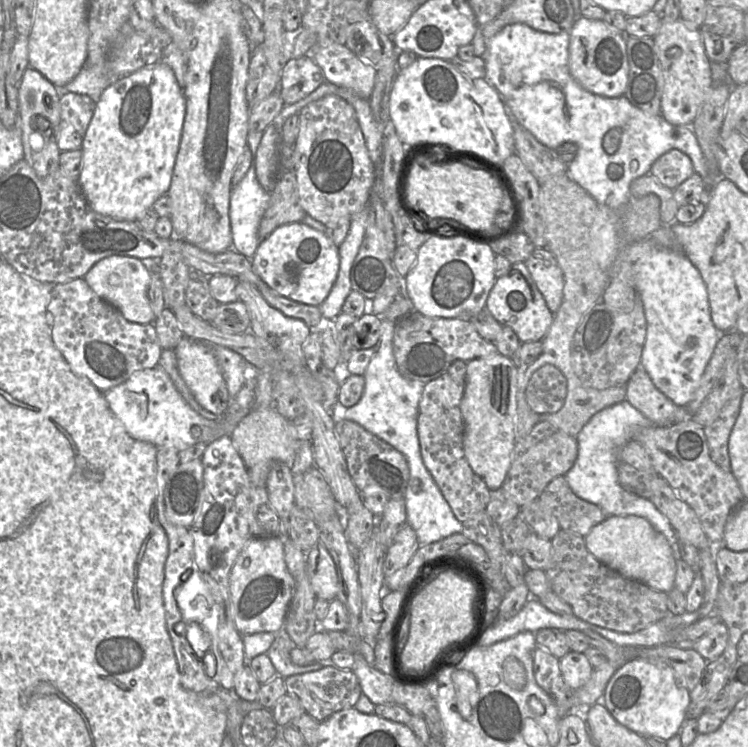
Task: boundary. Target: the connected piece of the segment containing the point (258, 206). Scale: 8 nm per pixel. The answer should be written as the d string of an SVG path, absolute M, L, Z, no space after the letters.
M248 132L247 145L252 149L252 160L248 172L231 192L229 201L229 219L232 235L232 248L237 253L248 259L252 259L259 245L259 225L261 219L270 204L270 193L263 190L256 178L255 158L263 132Z

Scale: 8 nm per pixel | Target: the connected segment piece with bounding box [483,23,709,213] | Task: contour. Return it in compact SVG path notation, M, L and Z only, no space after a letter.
M516 23L516 24L511 24L511 25L507 25L506 27L504 27L502 30L500 30L495 36L493 36L491 39L487 39L487 50L485 55L483 56L483 59L485 61L485 66L486 66L486 76L485 79L486 81L491 84L497 91L498 93L501 95L509 113L510 113L510 121L511 118L515 118L521 125L523 125L527 130L529 130L534 137L540 141L542 144L544 144L545 146L547 146L550 149L555 150L556 148L558 148L561 144L565 143L565 142L570 142L570 143L575 143L578 146L578 151L576 154L576 157L574 158L573 161L571 161L568 165L567 165L567 176L573 180L574 182L576 182L579 186L581 186L585 191L587 191L600 205L606 206L607 208L617 211L618 213L621 212L621 210L624 208L624 206L627 204L629 198L630 198L630 184L631 182L638 178L641 177L643 175L646 174L650 174L650 170L651 167L653 165L653 163L664 153L672 150L672 149L677 149L680 150L681 152L685 153L692 161L693 164L693 169L694 172L699 174L705 181L705 186L706 186L706 181L708 181L708 177L709 177L709 173L707 170L707 166L706 166L706 160L705 157L701 151L701 148L699 146L699 143L697 141L697 138L694 134L694 132L692 131L690 126L676 126L673 124L670 124L669 122L667 122L661 115L650 115L645 113L644 111L642 111L641 109L633 106L630 101L624 97L624 96L620 96L620 97L616 97L616 98L608 98L608 97L603 97L603 96L599 96L596 94L593 94L585 89L583 89L571 76L570 71L569 71L569 43L570 43L570 32L569 31L564 31L558 34L550 34L550 33L543 33L540 31L537 31L525 24L522 23Z

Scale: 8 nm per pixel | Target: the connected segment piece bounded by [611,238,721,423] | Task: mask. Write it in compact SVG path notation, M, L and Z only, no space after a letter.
M646 238L629 245L620 253L611 270L612 277L632 285L643 304L646 338L640 366L646 371L655 387L678 406L672 423L690 418L686 406L699 386L721 335L711 320L707 288L700 272L683 253L661 248L650 238Z

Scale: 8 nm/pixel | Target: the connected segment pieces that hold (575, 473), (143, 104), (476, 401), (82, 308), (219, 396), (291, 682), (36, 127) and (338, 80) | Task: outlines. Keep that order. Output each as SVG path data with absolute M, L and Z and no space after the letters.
M624 400L608 406L594 414L576 436L578 455L571 469L564 476L573 493L579 498L600 507L606 516L635 515L647 519L664 535L676 561L681 559L679 539L668 519L649 500L624 490L619 482L616 463L621 449L635 440L637 432L643 428L658 426L640 411Z
M162 62L119 79L101 94L82 142L81 190L97 213L117 220L136 221L162 195L167 194L179 150L186 112L183 90L172 69Z
M497 353L486 358L467 361L466 385L460 402L460 411L465 424L464 455L473 472L486 483L492 493L496 493L501 488L512 461L516 442L517 391L518 370L509 357Z
M83 278L54 285L48 312L56 348L74 373L87 379L102 394L124 383L135 372L159 365L162 348L154 324L138 324L126 320L115 307L99 298Z
M184 336L174 348L178 370L203 409L224 415L229 400L227 386L214 355L205 345Z
M324 665L316 671L292 675L283 680L286 694L297 699L305 712L317 722L326 720L335 712L353 708L362 694L355 674L333 665Z
M28 67L18 85L18 125L22 132L24 160L32 166L33 156L51 142L56 142L60 123L61 91L38 71Z
M345 45L314 46L309 54L320 67L325 81L347 88L361 98L370 99L376 70Z

